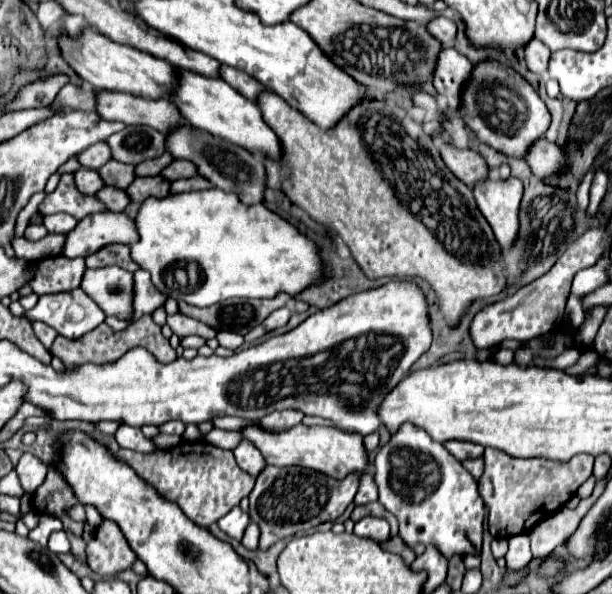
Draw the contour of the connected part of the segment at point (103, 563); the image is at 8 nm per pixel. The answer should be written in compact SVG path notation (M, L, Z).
M102 520L96 526L94 540L90 540L86 546L86 556L90 568L102 578L112 578L124 570L130 570L136 562L136 554L124 540L120 526L116 526L112 520Z

